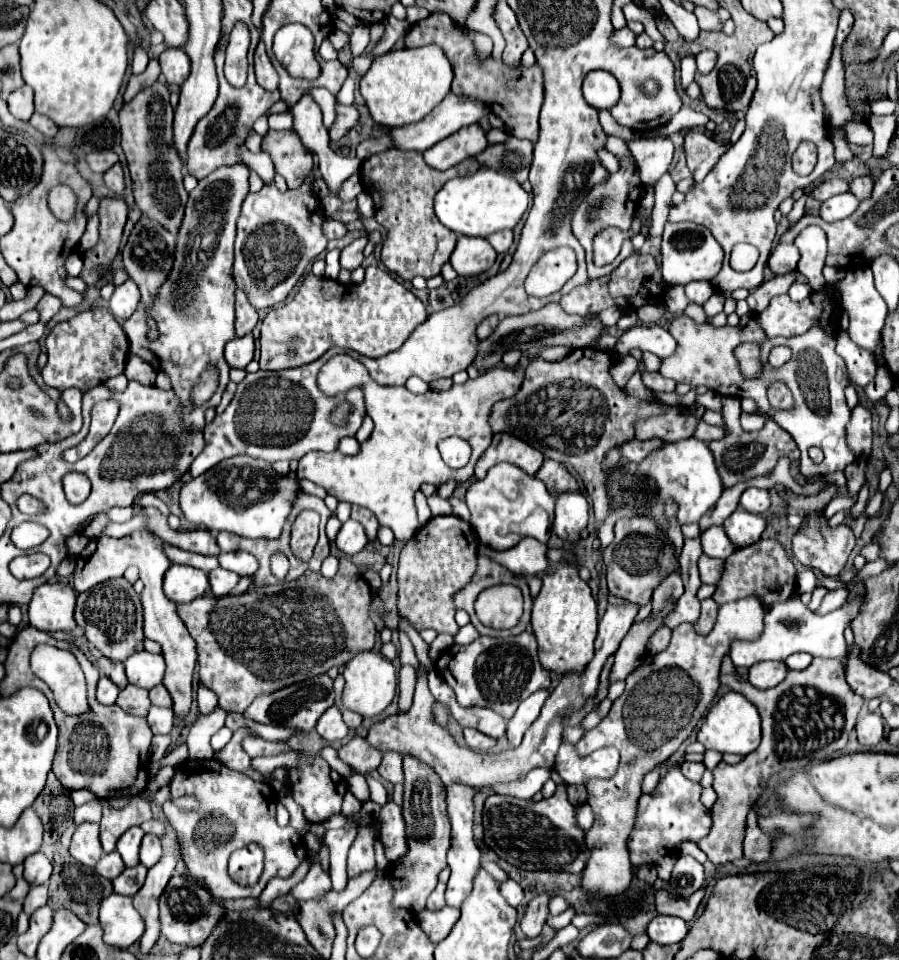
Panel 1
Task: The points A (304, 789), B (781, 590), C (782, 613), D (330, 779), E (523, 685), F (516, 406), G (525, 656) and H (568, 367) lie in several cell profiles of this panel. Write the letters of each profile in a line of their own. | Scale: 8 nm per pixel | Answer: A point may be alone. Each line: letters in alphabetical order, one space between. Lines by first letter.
A D
B
C
E G
F H

